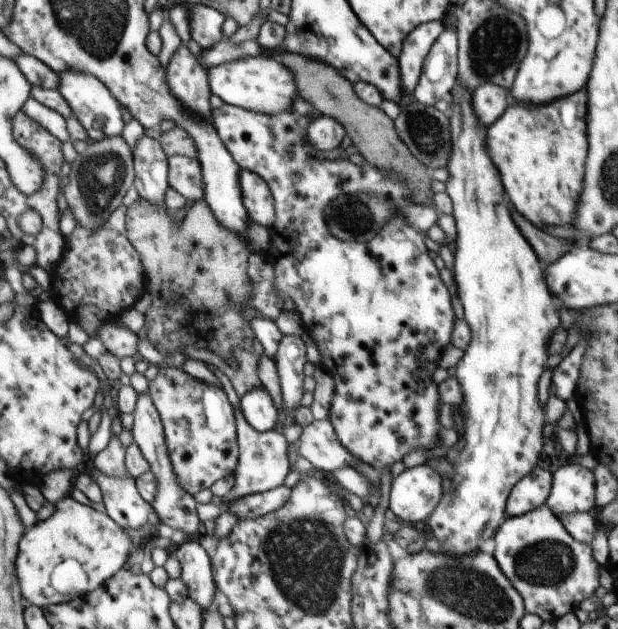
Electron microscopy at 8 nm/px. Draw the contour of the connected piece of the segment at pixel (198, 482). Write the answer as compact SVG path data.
M163 366L160 367L156 378L150 381L149 393L162 415L177 477L187 491L197 495L203 489L212 489L220 479L236 473L240 462L238 416L228 391L224 387L210 385L193 377L183 368Z

